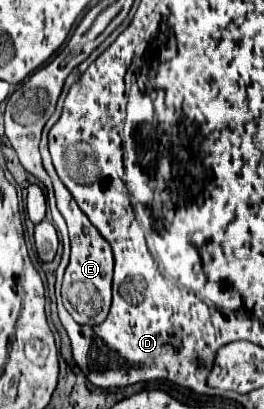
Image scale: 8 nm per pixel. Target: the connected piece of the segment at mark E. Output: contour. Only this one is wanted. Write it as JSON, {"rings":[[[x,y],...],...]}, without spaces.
{"rings":[[[56,114],[50,118],[50,122],[46,124],[44,132],[42,132],[42,142],[40,142],[40,154],[42,154],[42,164],[46,168],[46,172],[52,178],[52,186],[54,186],[54,196],[56,196],[56,206],[60,210],[60,214],[64,216],[66,224],[68,224],[68,232],[70,232],[70,242],[72,242],[72,254],[70,254],[70,264],[66,268],[64,274],[64,282],[62,282],[62,300],[66,310],[70,312],[70,316],[78,322],[78,324],[100,324],[106,320],[108,310],[110,310],[110,286],[113,281],[114,258],[110,244],[106,244],[106,240],[102,240],[100,232],[92,226],[92,222],[88,220],[88,216],[82,216],[82,210],[78,208],[76,200],[72,198],[72,194],[68,192],[68,188],[60,182],[54,166],[52,166],[52,158],[48,152],[48,130],[50,126],[56,122]]]}

